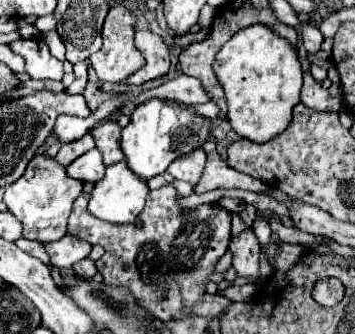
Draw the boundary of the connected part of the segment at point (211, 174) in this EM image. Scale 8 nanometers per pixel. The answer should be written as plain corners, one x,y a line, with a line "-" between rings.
208,151
206,157
208,157
206,169
204,169
200,183
196,185
196,193
206,193
206,191
218,189
218,187
222,187
222,189
246,189
246,191
254,191
254,193
264,193
268,189
268,185
264,181
252,179
250,175
228,169
228,165
218,155
218,151

